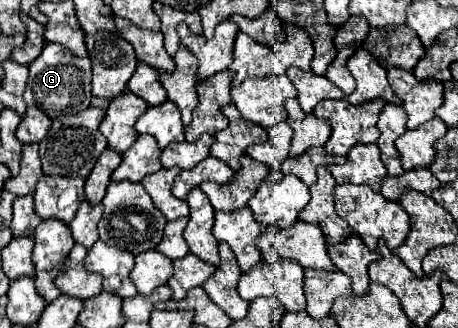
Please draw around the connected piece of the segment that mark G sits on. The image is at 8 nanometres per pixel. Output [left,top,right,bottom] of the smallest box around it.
[25,43,91,119]

